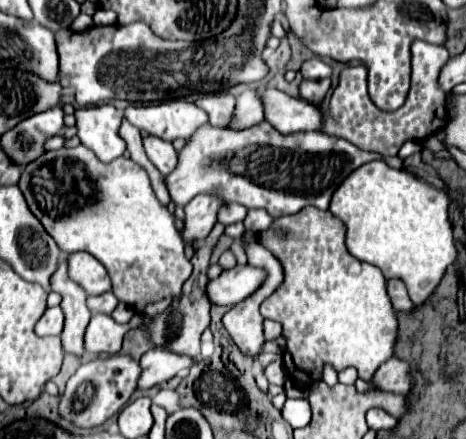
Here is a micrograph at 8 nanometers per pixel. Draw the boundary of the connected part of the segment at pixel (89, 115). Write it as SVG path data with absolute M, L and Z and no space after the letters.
M110 104L86 106L76 110L76 128L80 142L94 150L102 162L110 162L124 154L126 142L118 130L122 124L122 112Z

